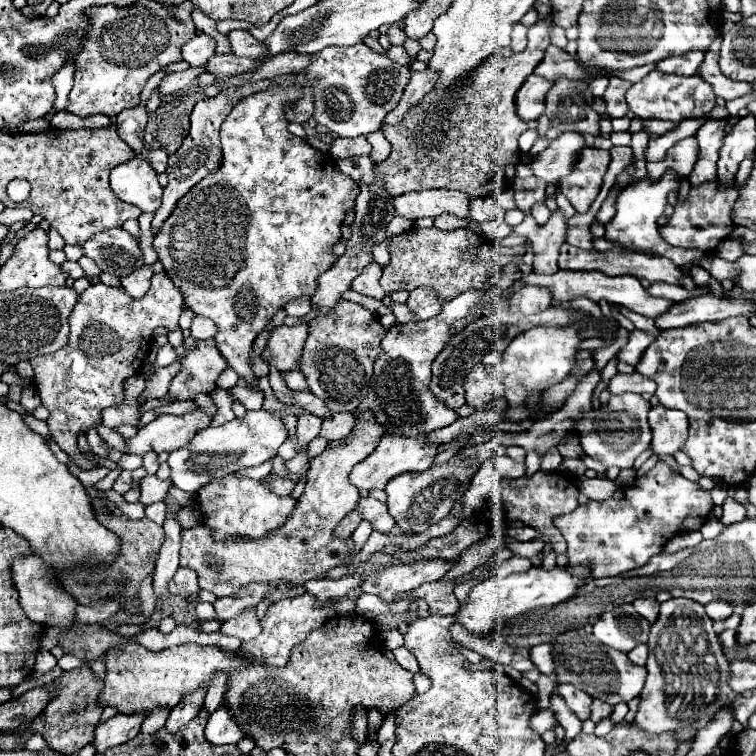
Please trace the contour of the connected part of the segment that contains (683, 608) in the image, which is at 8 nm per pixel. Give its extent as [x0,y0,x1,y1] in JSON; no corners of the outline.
[634,599,734,733]

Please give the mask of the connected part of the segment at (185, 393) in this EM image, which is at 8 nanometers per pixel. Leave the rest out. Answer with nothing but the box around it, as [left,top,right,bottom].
[168,337,228,401]

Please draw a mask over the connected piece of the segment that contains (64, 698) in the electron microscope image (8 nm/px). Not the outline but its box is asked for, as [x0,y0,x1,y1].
[44,665,102,755]

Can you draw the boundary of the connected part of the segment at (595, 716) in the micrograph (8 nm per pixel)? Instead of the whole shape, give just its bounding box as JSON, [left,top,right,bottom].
[590,701,614,723]

